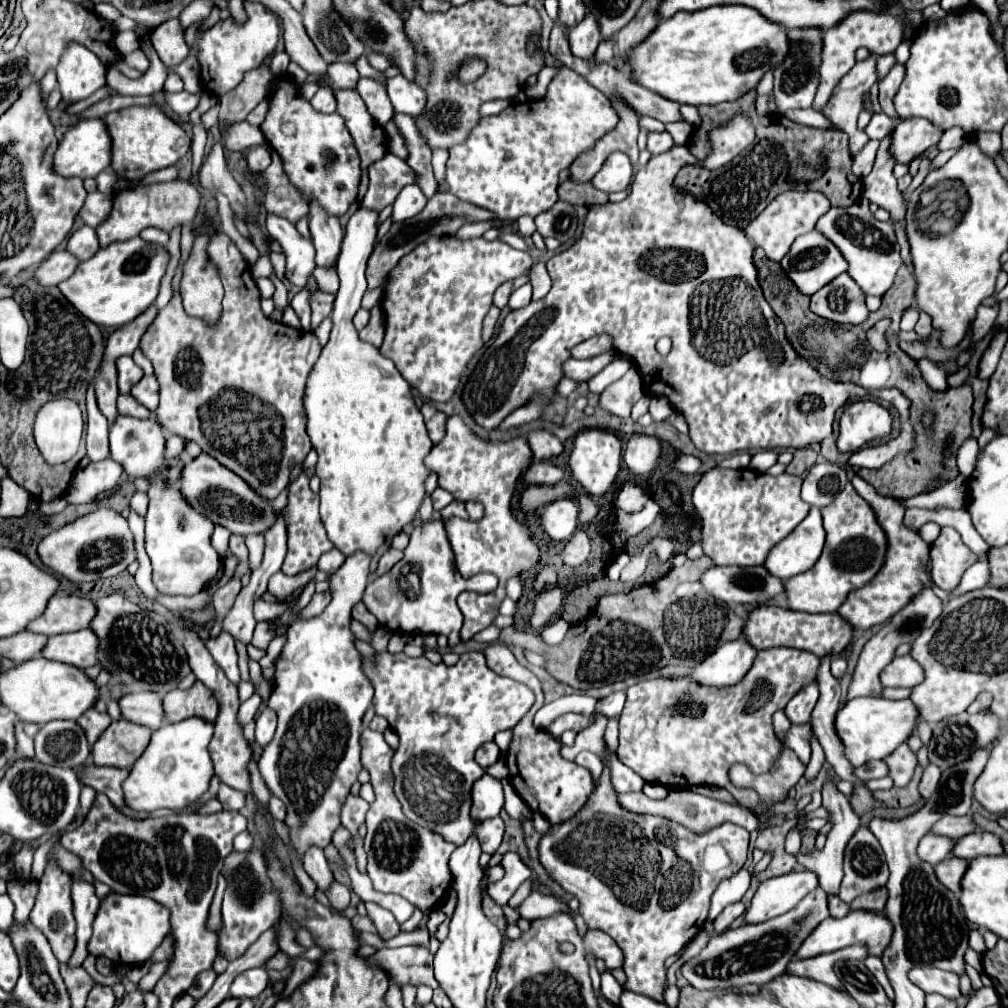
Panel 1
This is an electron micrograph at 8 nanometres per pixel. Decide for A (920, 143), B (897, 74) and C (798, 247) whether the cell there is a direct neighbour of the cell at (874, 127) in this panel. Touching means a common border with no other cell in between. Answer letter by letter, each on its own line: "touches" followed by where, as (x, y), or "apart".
A: touches (895, 127)
B: touches (889, 115)
C: apart

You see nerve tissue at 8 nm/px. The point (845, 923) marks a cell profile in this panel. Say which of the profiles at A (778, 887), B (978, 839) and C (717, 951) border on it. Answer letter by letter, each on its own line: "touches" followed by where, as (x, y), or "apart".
A: apart
B: apart
C: touches (809, 934)

